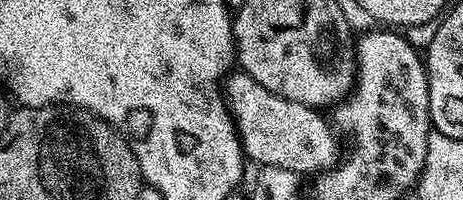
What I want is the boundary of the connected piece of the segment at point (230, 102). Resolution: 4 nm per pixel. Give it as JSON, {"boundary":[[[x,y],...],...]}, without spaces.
{"boundary":[[[234,71],[225,78],[224,96],[226,105],[230,108],[230,115],[234,118],[234,125],[238,129],[238,138],[242,141],[242,152],[247,158],[255,161],[255,166],[275,165],[284,167],[288,171],[299,175],[317,175],[327,169],[334,168],[340,160],[340,149],[338,153],[339,134],[333,124],[321,117],[319,110],[313,105],[296,103],[292,99],[284,99],[268,87],[260,87],[252,75],[241,71]]]}

